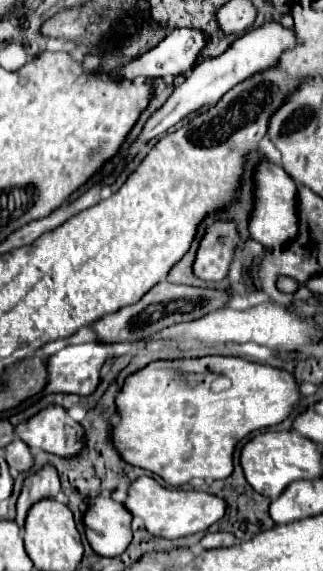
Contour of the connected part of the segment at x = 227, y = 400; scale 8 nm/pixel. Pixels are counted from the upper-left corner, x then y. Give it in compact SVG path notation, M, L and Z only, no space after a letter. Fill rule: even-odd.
M202 357L202 359L176 359L176 361L154 361L150 363L148 367L144 367L142 371L130 375L124 383L124 389L122 393L116 397L116 407L118 407L118 413L120 413L120 423L114 427L112 431L112 441L114 445L118 447L120 455L124 461L136 465L136 467L142 467L142 469L148 469L156 475L160 475L168 485L172 487L178 487L178 485L186 485L190 483L192 479L224 479L224 477L230 477L232 475L232 469L234 469L234 463L232 463L232 457L234 457L234 451L236 451L236 445L248 437L252 431L258 431L258 429L266 429L266 427L274 427L274 425L280 425L284 419L288 419L288 415L294 411L294 407L298 405L298 401L302 399L300 395L300 383L298 379L284 371L284 369L276 369L276 367L270 367L270 365L260 365L260 363L250 363L246 359L240 359L240 357ZM226 377L230 381L228 387L216 387L216 381Z

